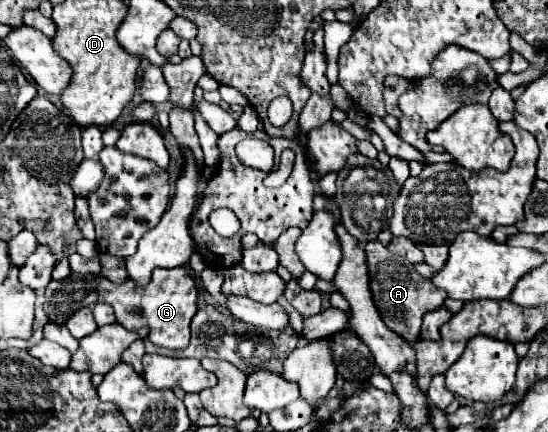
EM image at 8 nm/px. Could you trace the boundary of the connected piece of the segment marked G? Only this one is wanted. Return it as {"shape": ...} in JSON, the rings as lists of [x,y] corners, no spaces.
{"shape":[[[185,267],[155,271],[147,287],[131,287],[131,283],[127,281],[115,285],[103,277],[97,277],[97,285],[99,299],[115,309],[117,323],[121,323],[125,329],[139,329],[147,325],[151,329],[147,339],[155,345],[167,349],[185,349],[189,345],[189,323],[197,313],[199,289],[195,285],[195,279]]]}

